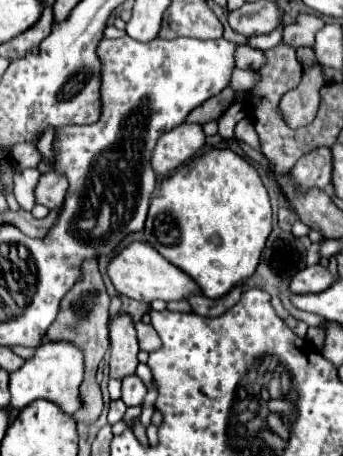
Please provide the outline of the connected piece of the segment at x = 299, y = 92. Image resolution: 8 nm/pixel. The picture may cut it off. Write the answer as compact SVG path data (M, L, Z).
M317 65L317 67L305 67L305 69L303 69L303 79L301 79L301 83L299 83L295 89L287 91L287 93L281 97L281 111L289 117L287 123L289 123L291 127L301 127L301 125L309 125L309 123L311 123L311 119L315 117L317 107L319 107L319 89L321 89L323 85L325 85L325 77L323 77L321 67L319 67L319 65Z

